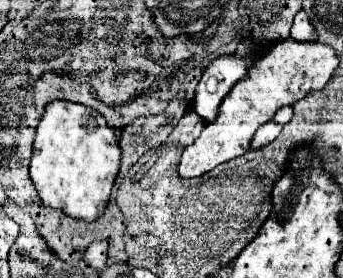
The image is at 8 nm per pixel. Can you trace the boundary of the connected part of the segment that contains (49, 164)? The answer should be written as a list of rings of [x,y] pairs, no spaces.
[[[54,100],[46,104],[36,126],[30,178],[46,206],[60,208],[72,218],[96,220],[108,206],[120,158],[122,150],[116,130],[106,124],[98,110],[70,100]]]

